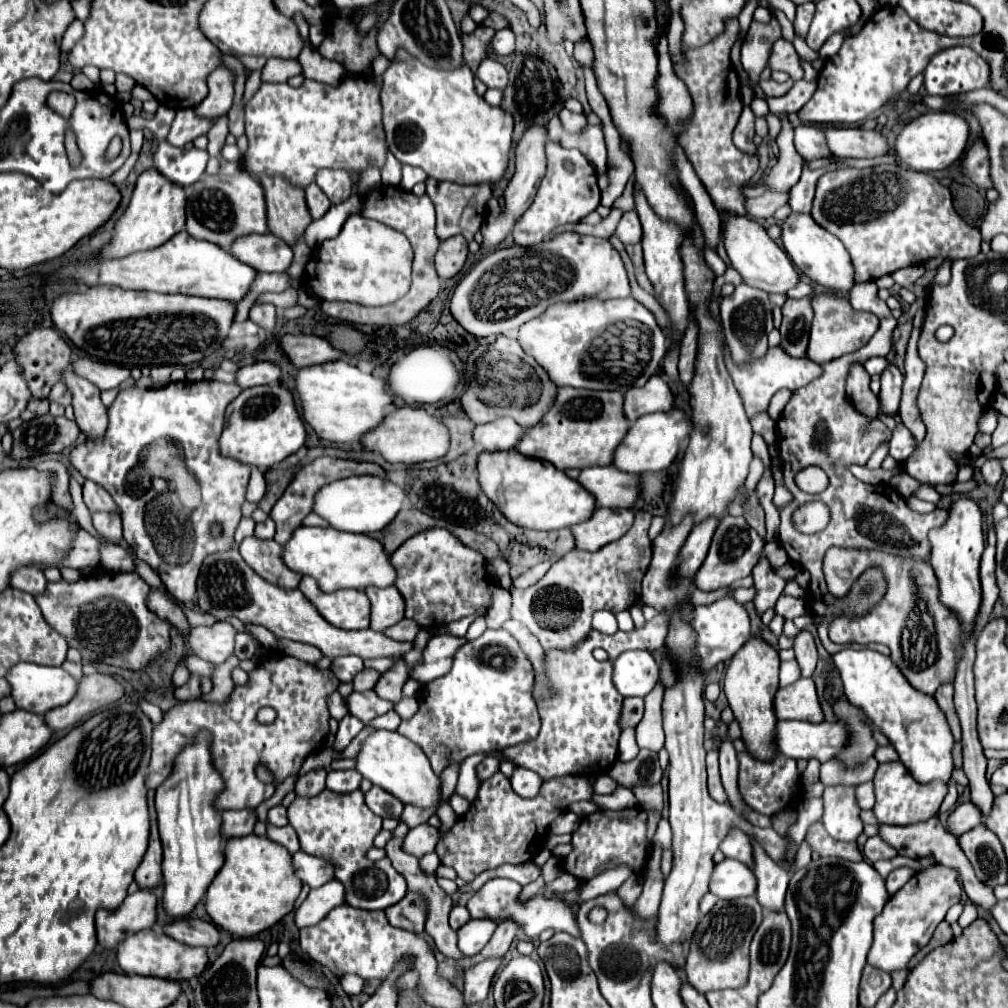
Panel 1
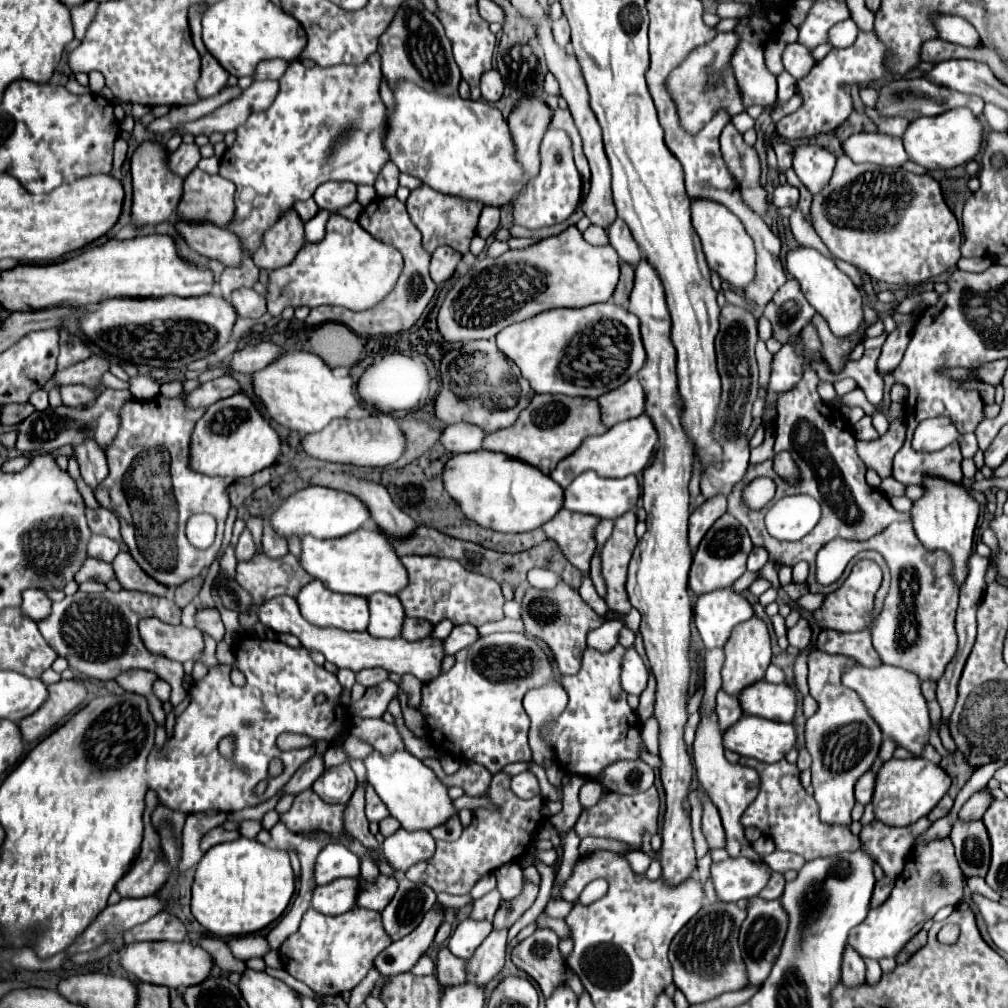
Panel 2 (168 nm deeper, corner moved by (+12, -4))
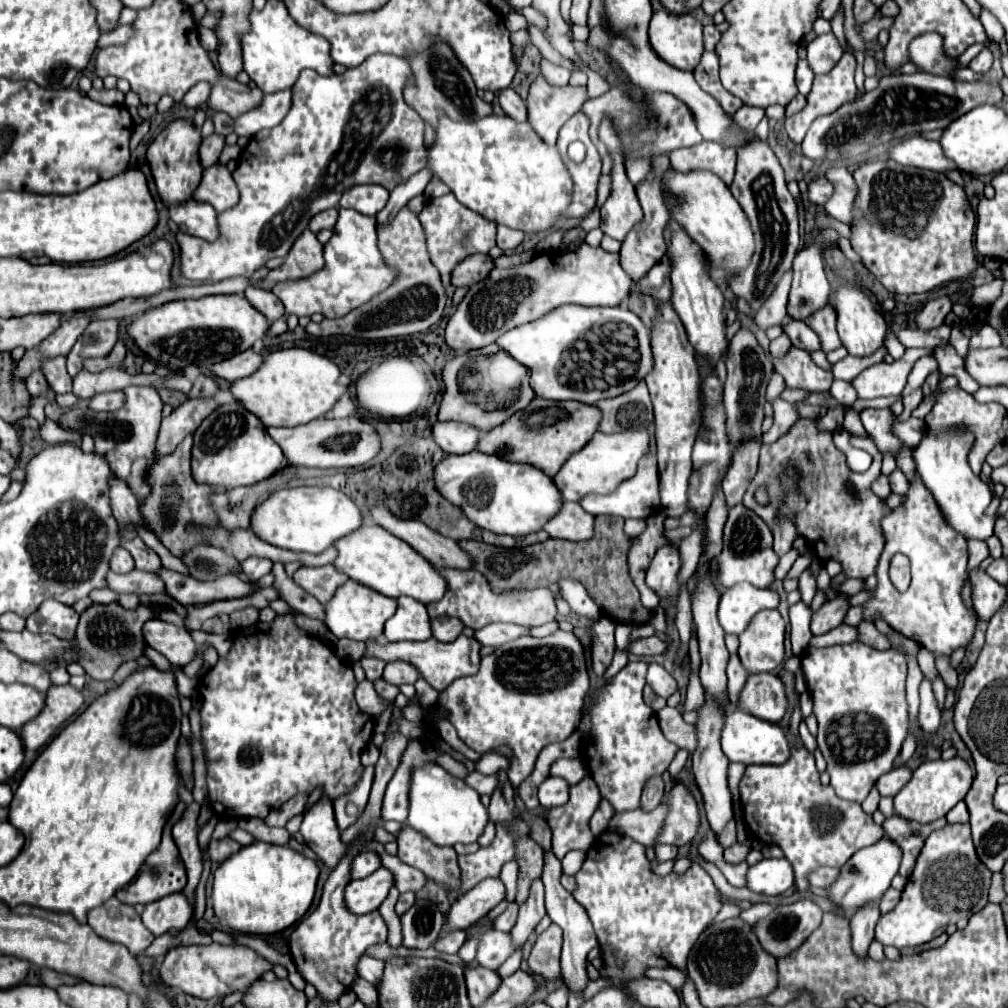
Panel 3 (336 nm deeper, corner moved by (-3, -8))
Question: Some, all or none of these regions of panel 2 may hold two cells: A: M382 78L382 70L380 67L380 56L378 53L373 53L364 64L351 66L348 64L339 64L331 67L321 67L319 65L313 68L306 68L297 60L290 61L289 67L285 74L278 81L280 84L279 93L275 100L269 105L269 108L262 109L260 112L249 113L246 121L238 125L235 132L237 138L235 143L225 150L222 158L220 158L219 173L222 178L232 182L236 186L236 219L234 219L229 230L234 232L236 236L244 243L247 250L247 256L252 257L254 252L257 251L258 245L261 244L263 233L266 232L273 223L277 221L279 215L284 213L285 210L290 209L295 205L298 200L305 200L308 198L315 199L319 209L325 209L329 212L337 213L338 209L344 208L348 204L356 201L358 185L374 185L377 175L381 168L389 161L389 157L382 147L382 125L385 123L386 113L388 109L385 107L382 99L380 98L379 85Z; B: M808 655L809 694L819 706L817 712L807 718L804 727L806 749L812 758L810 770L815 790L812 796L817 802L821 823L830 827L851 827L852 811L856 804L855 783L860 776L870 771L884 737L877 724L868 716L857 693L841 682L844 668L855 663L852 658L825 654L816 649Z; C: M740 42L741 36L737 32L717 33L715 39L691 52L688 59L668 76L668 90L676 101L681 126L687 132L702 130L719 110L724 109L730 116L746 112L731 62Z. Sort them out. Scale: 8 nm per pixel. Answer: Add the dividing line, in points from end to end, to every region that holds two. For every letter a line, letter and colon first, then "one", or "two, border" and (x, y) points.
A: two, border (357, 185), (347, 180), (324, 181), (313, 192), (312, 197)
B: one
C: one

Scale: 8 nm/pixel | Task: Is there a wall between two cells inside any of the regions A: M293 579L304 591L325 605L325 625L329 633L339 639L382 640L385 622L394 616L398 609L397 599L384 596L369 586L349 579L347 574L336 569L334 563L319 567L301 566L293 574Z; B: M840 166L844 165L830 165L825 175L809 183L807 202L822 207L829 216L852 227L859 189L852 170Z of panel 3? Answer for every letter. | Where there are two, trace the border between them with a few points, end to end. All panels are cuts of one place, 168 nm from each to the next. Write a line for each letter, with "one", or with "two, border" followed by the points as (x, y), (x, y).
A: two, border (349, 579), (335, 592), (325, 605)
B: two, border (824, 176), (834, 184), (834, 190), (823, 204), (823, 207)

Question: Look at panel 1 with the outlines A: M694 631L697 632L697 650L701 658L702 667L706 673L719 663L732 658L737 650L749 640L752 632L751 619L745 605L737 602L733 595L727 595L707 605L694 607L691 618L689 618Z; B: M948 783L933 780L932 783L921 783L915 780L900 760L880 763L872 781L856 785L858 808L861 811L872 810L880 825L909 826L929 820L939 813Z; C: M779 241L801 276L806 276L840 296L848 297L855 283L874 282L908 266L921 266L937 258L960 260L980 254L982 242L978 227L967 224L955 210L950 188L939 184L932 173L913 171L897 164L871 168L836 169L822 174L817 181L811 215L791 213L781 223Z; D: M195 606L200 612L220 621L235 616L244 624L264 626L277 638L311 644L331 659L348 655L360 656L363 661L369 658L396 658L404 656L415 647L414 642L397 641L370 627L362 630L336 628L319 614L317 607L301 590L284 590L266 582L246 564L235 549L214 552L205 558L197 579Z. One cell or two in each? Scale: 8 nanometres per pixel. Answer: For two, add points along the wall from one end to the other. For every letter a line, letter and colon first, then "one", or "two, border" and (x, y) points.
A: one
B: two, border (873, 781), (874, 800), (872, 809)
C: two, border (811, 215), (844, 245), (853, 266), (853, 276), (856, 282)
D: one

